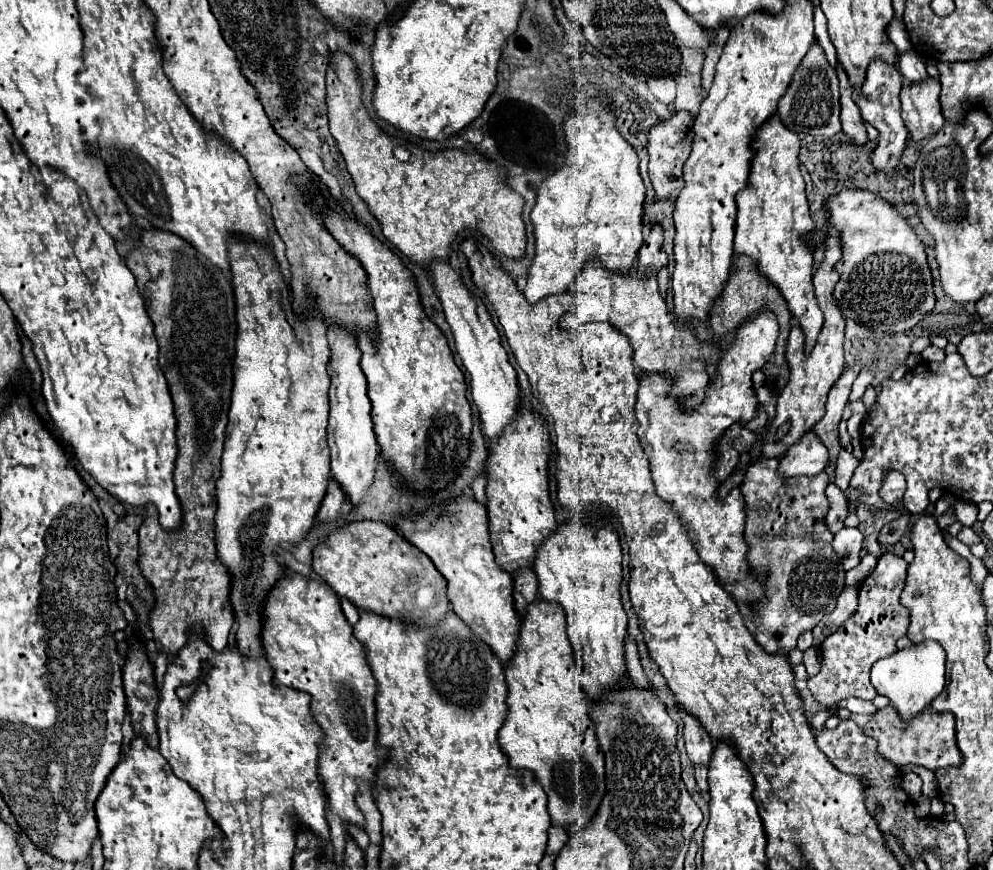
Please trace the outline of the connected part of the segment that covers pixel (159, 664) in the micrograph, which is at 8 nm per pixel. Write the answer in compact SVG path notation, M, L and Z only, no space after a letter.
M159 653L159 657L155 659L155 681L157 681L157 689L161 689L161 685L163 685L167 663L169 663L167 661L167 655L165 653Z

